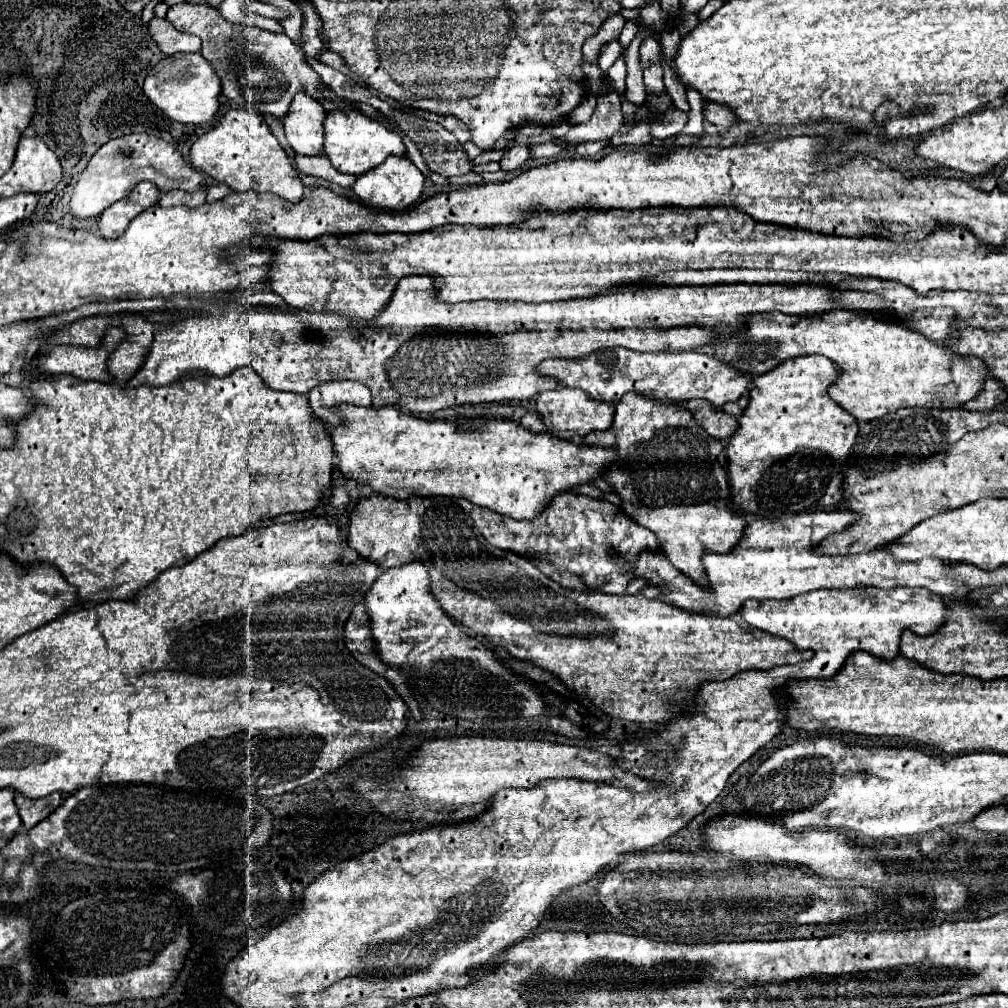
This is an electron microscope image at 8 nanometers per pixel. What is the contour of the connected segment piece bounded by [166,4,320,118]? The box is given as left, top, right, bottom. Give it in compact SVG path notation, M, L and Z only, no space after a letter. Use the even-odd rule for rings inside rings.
M176 4L168 8L166 20L172 22L176 30L194 34L202 40L202 56L216 68L216 74L224 84L222 94L236 106L282 118L288 112L294 94L300 90L320 100L320 76L306 64L304 52L300 52L286 34L274 34L256 26L244 26L242 30L242 26L232 24L218 10L208 6ZM264 78L270 78L270 82L264 84Z

